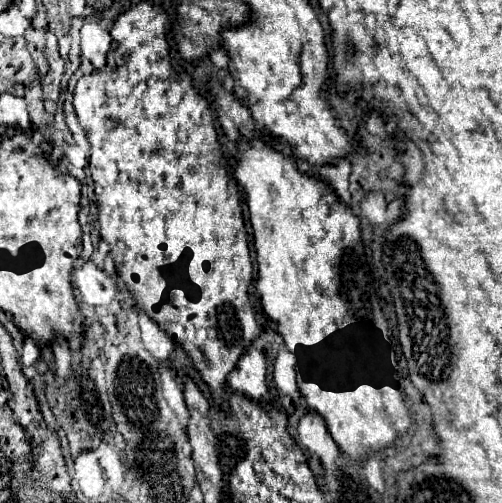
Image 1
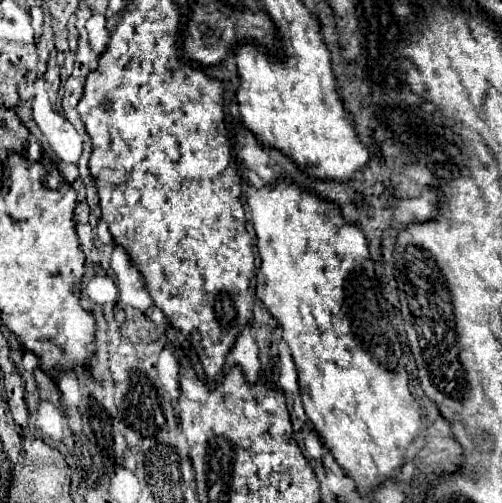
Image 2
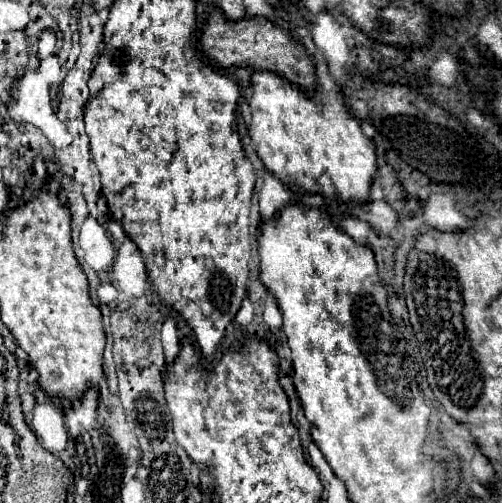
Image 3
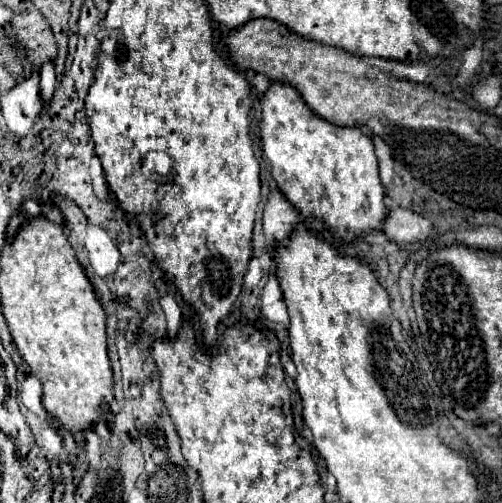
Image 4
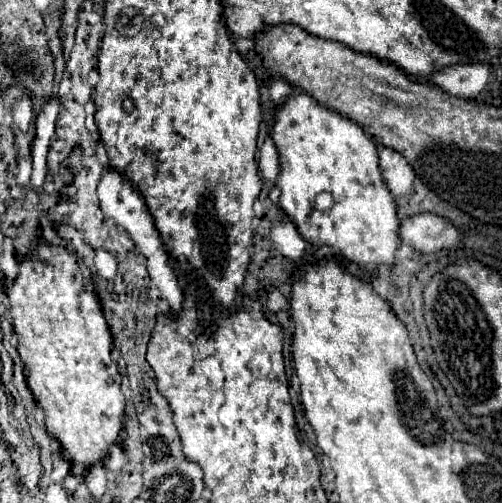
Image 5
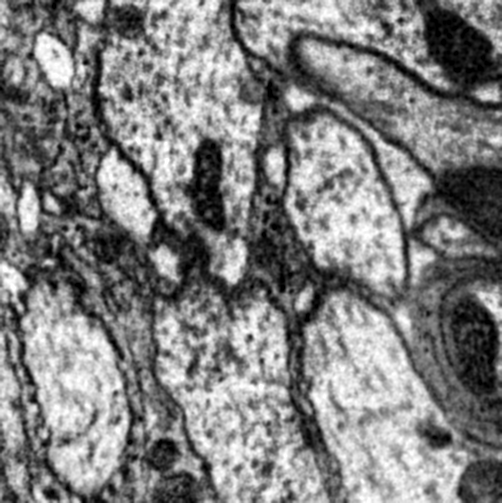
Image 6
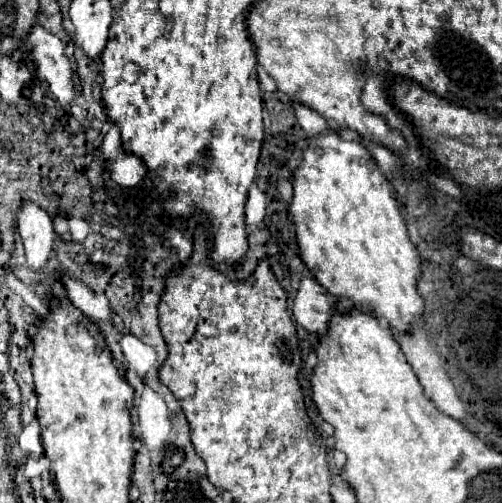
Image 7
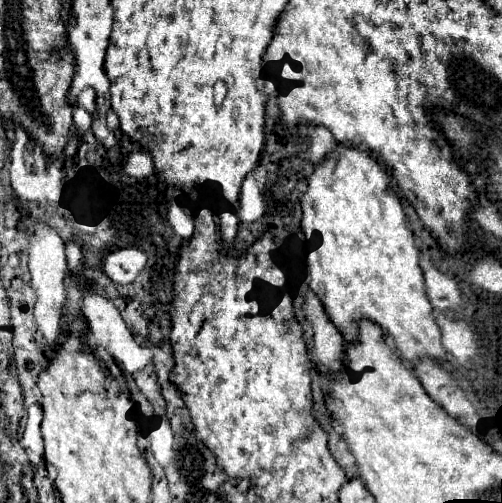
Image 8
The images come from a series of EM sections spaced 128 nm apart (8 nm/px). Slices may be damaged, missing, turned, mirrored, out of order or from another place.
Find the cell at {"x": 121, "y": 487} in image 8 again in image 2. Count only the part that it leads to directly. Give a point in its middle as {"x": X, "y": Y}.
{"x": 35, "y": 270}

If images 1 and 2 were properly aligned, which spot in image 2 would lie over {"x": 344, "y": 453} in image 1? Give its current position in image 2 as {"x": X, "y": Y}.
{"x": 344, "y": 453}

